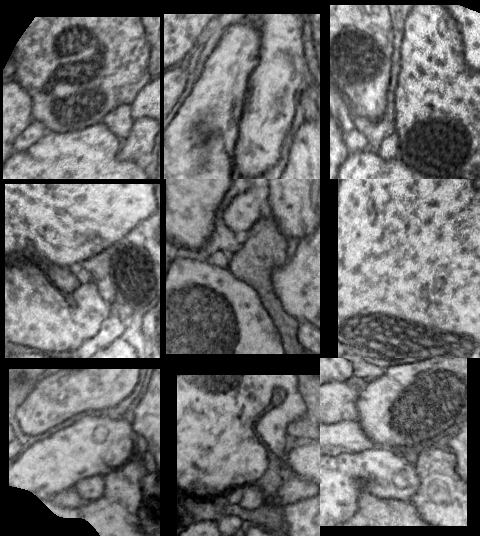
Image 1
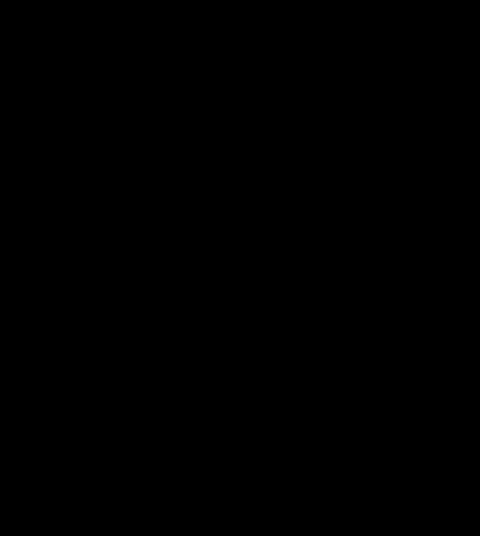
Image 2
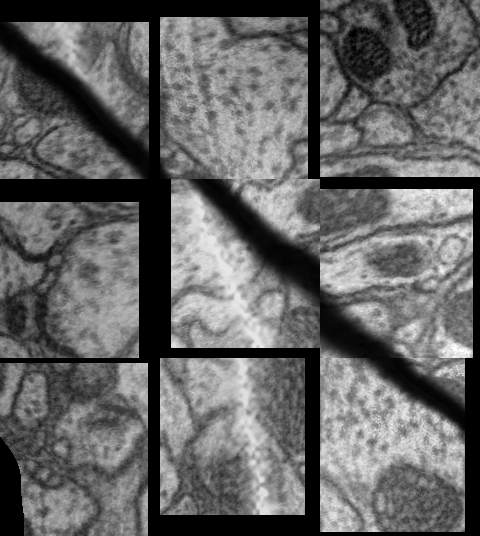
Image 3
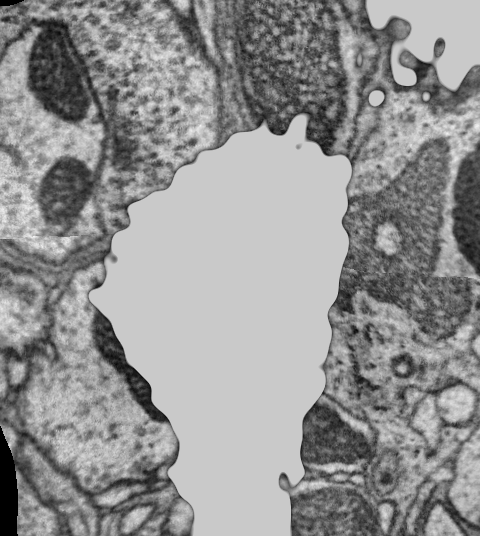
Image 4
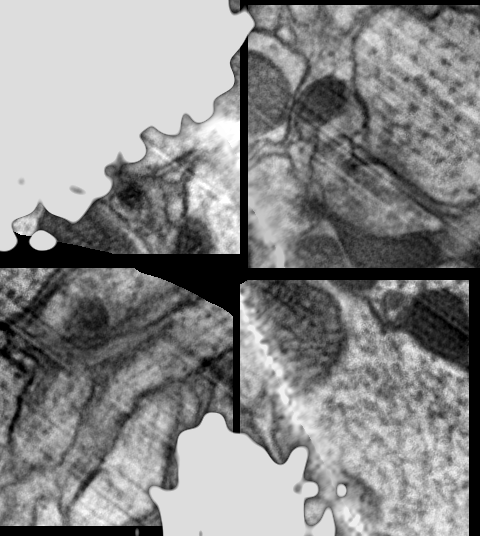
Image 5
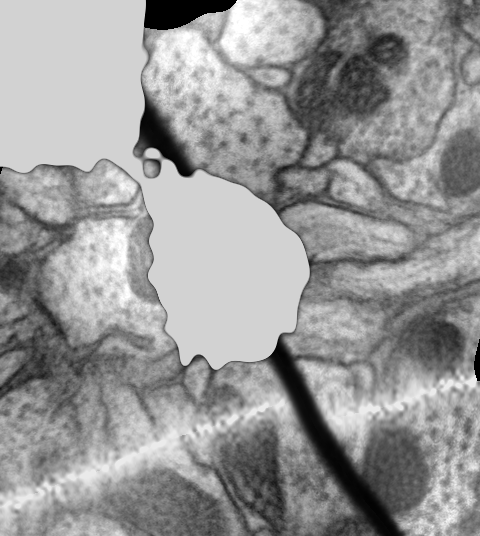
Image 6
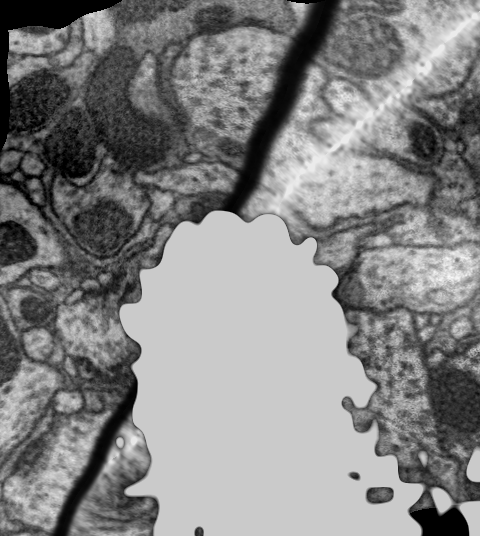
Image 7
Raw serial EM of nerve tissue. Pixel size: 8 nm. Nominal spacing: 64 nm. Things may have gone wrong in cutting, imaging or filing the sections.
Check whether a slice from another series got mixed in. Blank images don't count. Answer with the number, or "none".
4

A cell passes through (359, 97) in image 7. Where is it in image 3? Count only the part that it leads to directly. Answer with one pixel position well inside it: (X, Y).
(356, 102)

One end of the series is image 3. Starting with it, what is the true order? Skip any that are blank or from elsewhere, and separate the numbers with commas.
3, 1, 6, 5, 7

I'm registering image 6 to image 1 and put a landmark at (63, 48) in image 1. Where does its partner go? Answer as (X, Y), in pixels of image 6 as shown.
(379, 50)

